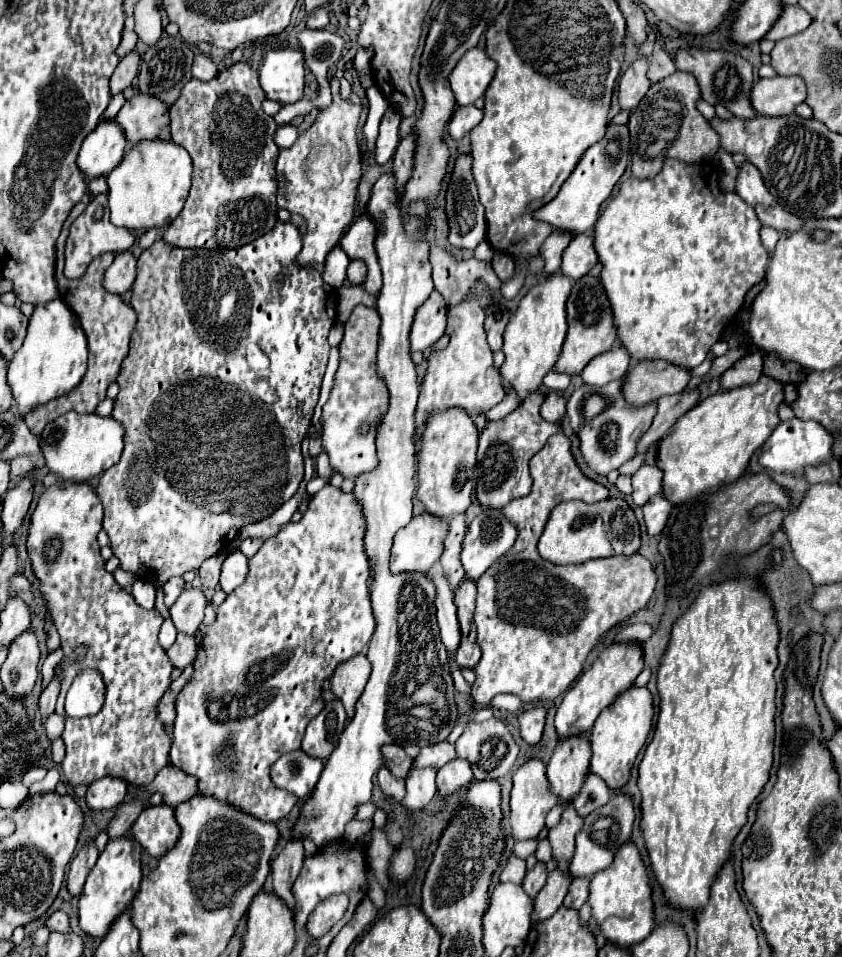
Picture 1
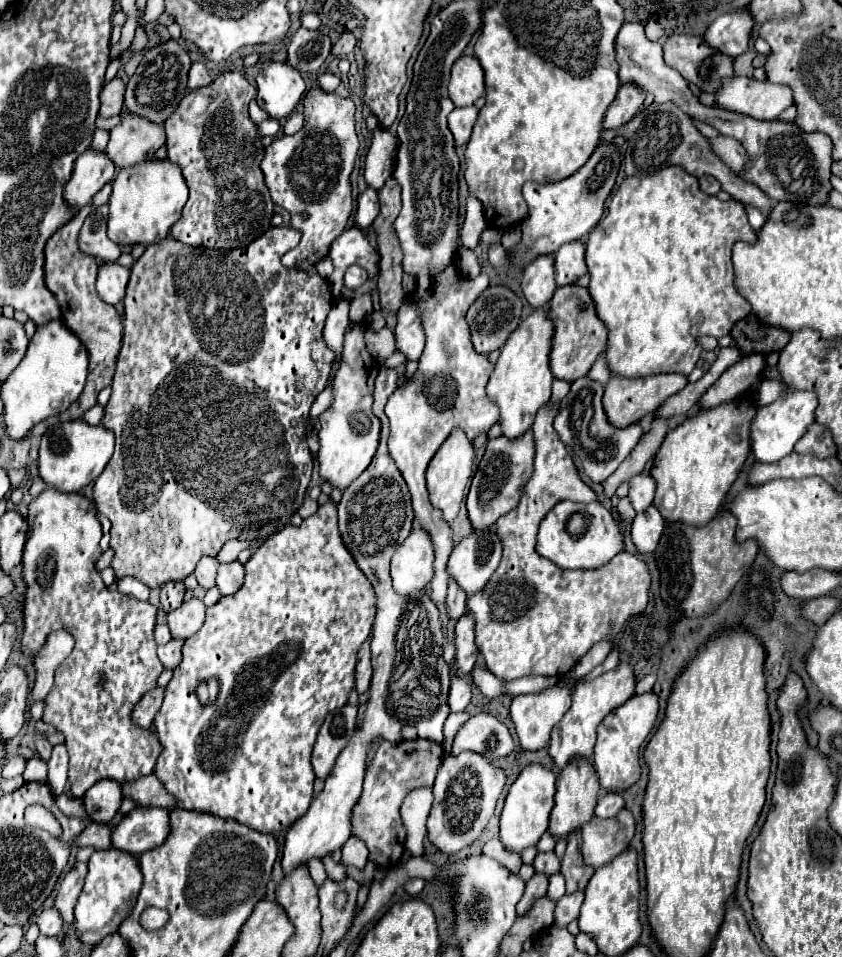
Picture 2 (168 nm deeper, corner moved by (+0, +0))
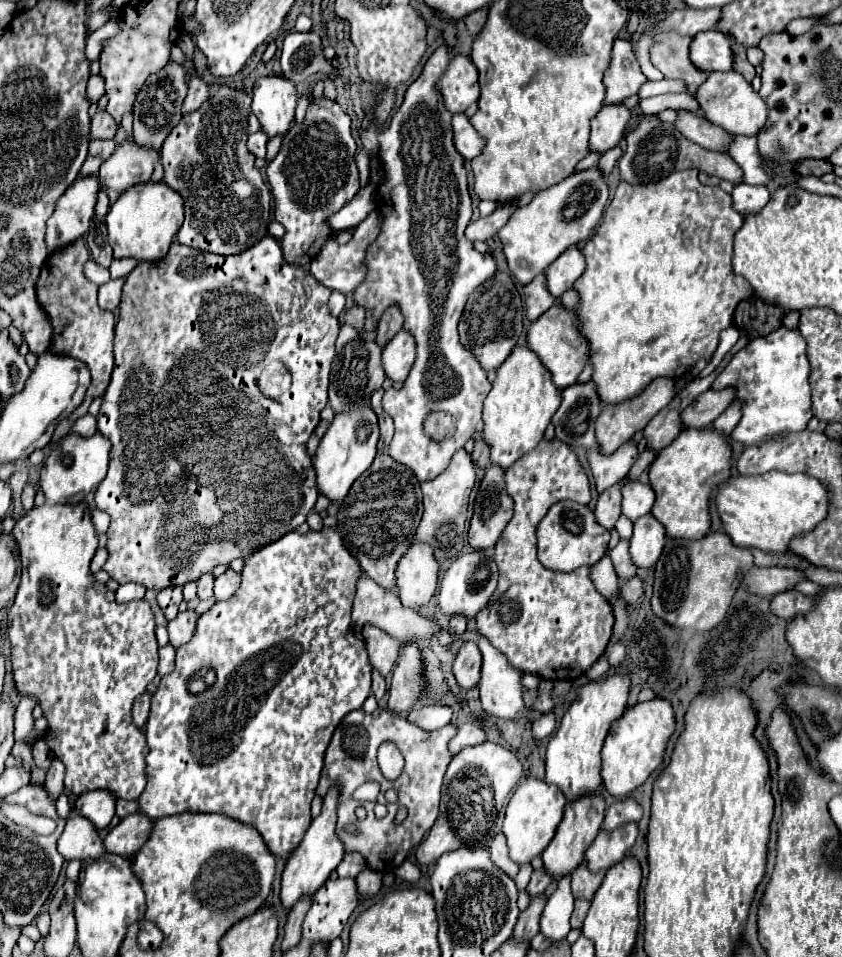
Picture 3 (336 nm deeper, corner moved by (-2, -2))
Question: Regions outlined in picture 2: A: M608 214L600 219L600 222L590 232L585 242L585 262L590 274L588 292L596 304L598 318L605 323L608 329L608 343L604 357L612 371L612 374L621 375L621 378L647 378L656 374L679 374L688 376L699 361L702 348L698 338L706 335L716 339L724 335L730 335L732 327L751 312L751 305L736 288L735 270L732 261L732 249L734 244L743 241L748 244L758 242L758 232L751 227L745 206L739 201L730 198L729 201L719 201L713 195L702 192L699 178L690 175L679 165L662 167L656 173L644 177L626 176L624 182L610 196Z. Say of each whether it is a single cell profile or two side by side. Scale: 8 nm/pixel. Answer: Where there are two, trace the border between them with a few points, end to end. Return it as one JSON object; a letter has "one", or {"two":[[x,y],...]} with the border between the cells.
{"A":"one"}

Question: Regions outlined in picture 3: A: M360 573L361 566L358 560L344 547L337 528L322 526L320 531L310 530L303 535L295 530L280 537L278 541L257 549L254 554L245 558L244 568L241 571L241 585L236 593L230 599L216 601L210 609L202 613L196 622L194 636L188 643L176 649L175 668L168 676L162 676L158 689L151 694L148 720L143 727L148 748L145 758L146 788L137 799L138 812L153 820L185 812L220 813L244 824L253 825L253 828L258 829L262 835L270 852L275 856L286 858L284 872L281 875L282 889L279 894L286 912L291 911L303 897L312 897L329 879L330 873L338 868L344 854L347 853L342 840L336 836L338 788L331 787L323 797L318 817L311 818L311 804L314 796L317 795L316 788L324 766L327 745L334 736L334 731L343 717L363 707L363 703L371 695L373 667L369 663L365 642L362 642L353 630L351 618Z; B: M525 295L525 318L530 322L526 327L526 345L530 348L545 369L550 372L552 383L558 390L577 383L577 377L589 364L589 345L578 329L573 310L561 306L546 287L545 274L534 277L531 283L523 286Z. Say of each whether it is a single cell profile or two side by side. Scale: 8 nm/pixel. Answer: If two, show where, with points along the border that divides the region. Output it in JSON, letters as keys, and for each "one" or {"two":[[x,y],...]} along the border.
{"A":{"two":[[312,818],[301,840],[286,858]]},"B":{"two":[[556,302],[543,313],[530,323]]}}

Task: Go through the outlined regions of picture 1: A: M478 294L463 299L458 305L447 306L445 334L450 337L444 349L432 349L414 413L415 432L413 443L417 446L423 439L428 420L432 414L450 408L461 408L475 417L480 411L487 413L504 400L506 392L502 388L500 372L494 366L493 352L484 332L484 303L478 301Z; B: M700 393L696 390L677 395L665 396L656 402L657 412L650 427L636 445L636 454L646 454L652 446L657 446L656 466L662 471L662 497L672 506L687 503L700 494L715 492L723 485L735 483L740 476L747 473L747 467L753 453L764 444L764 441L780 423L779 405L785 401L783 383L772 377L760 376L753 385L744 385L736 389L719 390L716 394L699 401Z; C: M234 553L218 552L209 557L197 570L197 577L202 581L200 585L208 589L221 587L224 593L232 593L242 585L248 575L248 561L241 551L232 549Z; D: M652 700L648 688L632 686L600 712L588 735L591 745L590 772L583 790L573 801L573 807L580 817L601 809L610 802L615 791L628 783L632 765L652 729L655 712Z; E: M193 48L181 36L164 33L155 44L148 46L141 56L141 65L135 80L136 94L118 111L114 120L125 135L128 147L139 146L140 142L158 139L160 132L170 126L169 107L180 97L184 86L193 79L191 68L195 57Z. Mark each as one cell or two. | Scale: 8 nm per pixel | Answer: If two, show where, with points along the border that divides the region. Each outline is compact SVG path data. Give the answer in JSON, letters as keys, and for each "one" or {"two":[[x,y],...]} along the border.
{"A":"one","B":{"two":[[699,402],[692,406],[670,428],[657,445]]},"C":{"two":[[226,553],[220,567],[219,586]]},"D":{"two":[[590,772],[597,774],[614,791]]},"E":{"two":[[136,93],[157,97],[168,108]]}}

